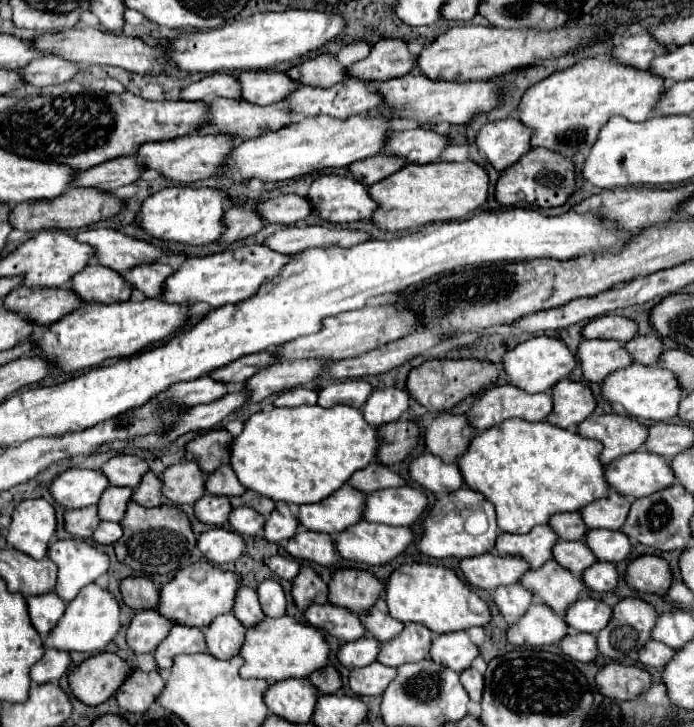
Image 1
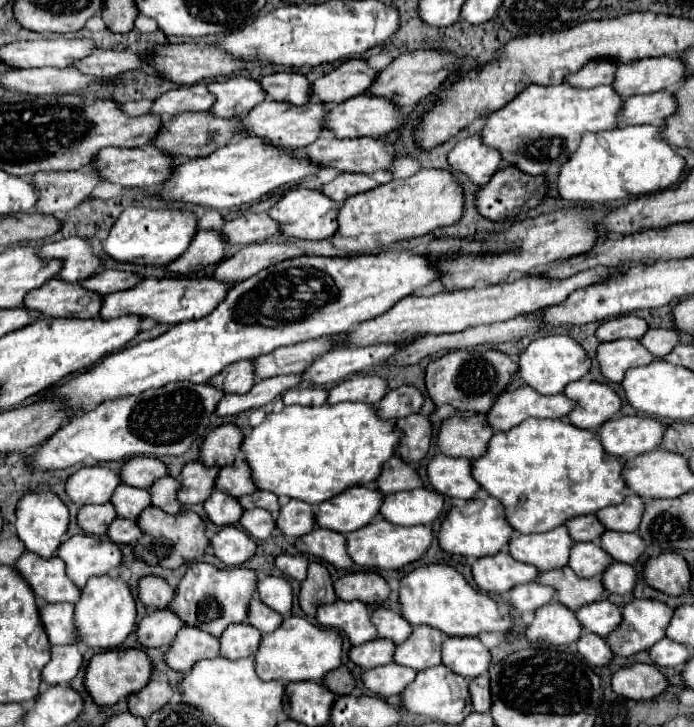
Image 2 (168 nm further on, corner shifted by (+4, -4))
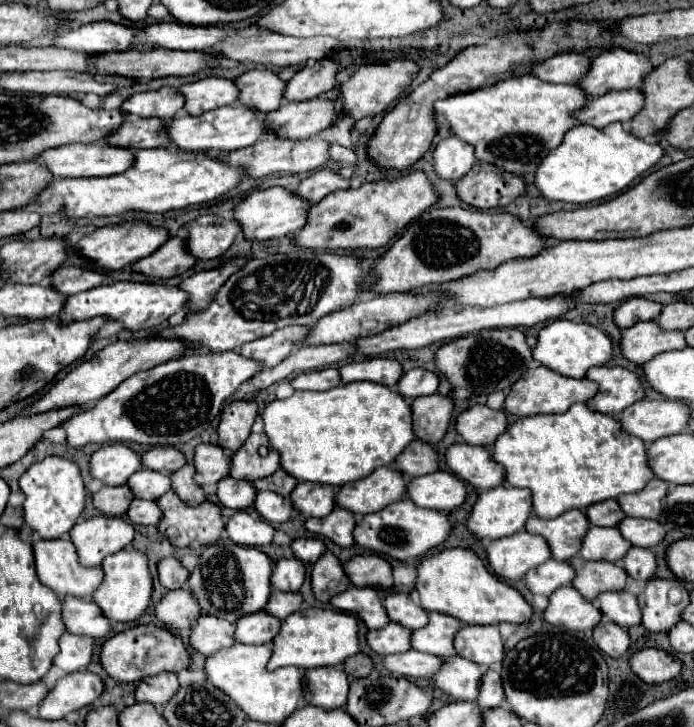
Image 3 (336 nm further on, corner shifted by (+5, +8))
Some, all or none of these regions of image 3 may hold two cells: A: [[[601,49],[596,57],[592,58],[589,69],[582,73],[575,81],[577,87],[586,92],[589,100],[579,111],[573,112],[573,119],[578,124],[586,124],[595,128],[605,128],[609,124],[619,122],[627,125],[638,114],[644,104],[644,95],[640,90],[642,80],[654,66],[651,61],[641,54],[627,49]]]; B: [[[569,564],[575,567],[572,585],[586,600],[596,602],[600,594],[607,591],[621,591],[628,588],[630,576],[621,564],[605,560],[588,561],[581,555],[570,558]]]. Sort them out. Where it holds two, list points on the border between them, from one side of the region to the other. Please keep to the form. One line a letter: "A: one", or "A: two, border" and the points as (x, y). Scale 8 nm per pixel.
A: two, border (639, 89), (612, 90), (603, 95), (589, 98)
B: one

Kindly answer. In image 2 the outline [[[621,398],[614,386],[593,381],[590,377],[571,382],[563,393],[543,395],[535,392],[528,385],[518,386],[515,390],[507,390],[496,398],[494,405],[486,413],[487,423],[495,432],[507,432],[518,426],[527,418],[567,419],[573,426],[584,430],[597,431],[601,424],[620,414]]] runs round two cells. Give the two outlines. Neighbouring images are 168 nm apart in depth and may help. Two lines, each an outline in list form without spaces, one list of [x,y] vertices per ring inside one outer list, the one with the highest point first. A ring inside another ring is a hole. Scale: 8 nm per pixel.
[[[590,377],[571,382],[565,386],[563,393],[575,404],[574,409],[567,414],[566,419],[577,428],[596,432],[601,424],[620,414],[621,398],[618,396],[616,388],[593,381]]]
[[[524,385],[500,394],[486,418],[495,432],[507,432],[527,418],[565,419],[574,406],[564,393],[543,395]]]

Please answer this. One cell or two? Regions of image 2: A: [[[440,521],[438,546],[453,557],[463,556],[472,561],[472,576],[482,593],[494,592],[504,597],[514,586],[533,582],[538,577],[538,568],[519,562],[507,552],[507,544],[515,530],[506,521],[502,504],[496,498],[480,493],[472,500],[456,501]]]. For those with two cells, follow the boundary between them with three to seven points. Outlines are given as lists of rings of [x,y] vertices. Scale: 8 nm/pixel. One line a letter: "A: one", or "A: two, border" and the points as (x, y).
A: two, border (505, 548), (491, 555), (483, 555), (471, 560)

